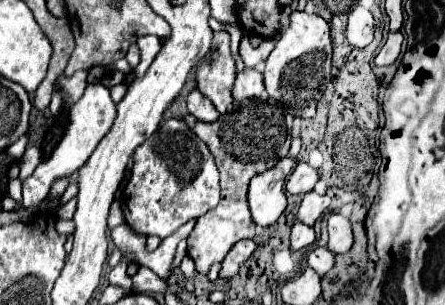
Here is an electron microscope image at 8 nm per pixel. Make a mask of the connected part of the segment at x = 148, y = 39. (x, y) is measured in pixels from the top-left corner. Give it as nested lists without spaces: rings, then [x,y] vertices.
[[[143,35],[143,37],[137,37],[137,45],[139,45],[139,51],[141,51],[141,61],[137,63],[133,73],[137,77],[141,77],[145,73],[145,69],[149,69],[151,61],[155,59],[155,55],[159,53],[161,41],[155,35]]]

